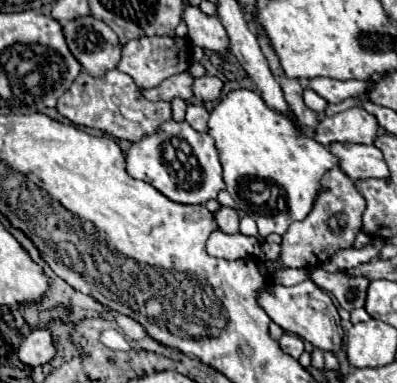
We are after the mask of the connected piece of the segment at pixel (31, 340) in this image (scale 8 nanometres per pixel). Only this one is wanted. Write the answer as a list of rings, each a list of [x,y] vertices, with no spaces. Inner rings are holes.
[[[45,327],[45,329],[35,329],[31,331],[21,347],[19,347],[19,359],[25,363],[25,365],[45,365],[49,363],[53,357],[55,357],[55,343],[53,343],[53,335],[51,331]]]

